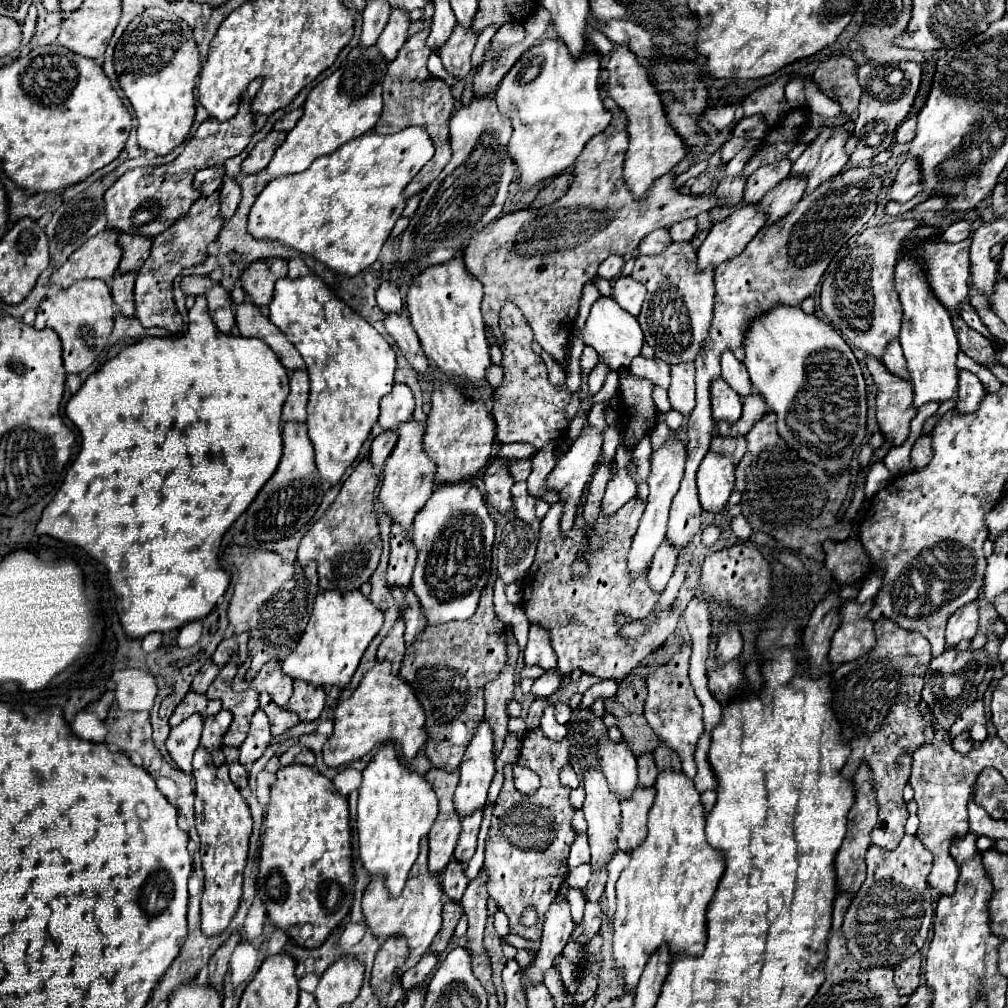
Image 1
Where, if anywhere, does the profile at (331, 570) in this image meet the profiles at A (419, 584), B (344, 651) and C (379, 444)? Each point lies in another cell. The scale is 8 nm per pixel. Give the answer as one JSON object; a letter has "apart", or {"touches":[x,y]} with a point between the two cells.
{"A":"apart","B":{"touches":[339,591]},"C":{"touches":[373,465]}}

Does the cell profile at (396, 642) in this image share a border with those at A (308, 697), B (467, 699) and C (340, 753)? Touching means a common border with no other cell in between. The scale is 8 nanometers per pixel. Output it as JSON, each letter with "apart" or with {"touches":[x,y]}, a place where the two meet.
{"A":"apart","B":{"touches":[402,659]},"C":{"touches":[390,666]}}

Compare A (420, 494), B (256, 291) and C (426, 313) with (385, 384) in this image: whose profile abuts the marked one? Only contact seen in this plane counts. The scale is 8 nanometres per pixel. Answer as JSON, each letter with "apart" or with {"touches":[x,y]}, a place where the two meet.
{"A":"apart","B":{"touches":[272,293]},"C":"apart"}

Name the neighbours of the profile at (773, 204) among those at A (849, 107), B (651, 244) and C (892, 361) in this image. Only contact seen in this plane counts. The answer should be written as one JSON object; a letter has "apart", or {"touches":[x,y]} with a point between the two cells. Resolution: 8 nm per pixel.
{"A":"apart","B":"apart","C":"apart"}

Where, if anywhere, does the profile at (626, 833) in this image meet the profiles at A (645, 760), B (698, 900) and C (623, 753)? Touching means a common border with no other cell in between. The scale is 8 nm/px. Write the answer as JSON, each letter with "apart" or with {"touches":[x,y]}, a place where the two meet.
{"A":{"touches":[645,785]},"B":{"touches":[646,820]},"C":{"touches":[631,793]}}

